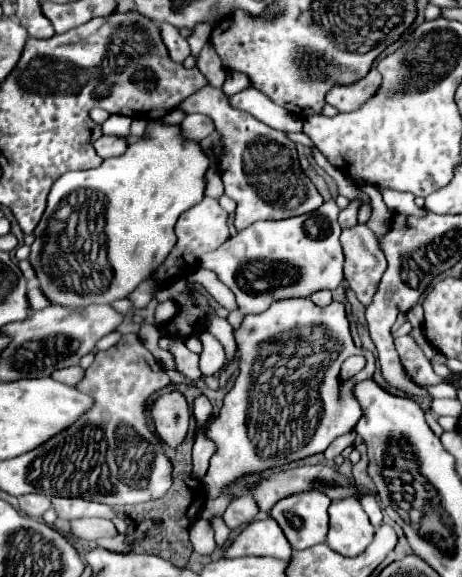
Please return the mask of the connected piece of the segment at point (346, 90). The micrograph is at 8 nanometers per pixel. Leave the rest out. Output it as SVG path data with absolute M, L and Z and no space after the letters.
M373 67L367 77L353 85L335 85L327 93L327 103L337 107L339 111L355 111L361 105L365 105L371 95L375 95L375 89L381 85L381 73Z

